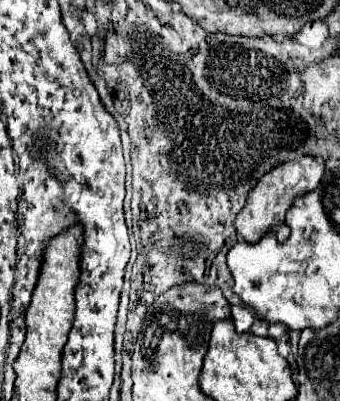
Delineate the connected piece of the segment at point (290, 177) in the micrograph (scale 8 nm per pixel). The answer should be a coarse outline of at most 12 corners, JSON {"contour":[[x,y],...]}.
{"contour":[[300,156],[250,190],[234,226],[246,242],[274,234],[296,196],[318,188],[324,160]]}

